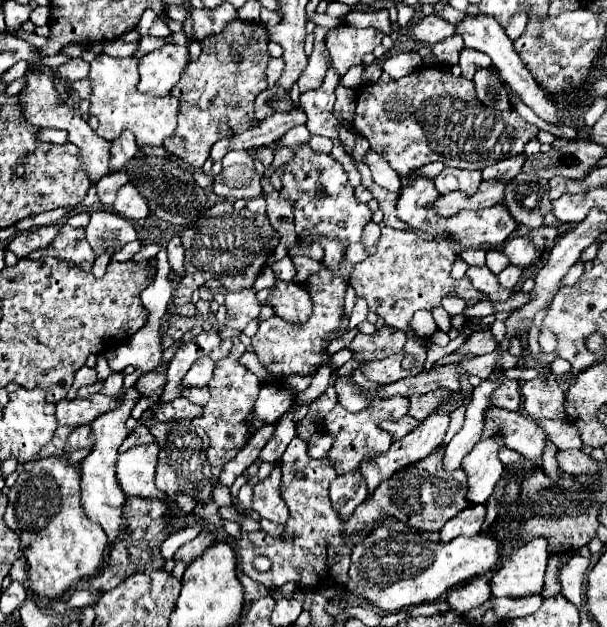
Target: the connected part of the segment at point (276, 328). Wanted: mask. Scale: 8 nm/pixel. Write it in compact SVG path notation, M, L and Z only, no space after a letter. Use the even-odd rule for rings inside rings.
M343 258L339 264L339 270L327 270L321 262L321 270L311 274L307 282L307 290L313 302L313 312L311 318L305 324L291 324L283 318L271 316L263 322L259 322L257 334L251 338L251 350L259 356L261 364L267 368L269 378L263 380L261 384L275 384L279 378L297 374L297 376L311 376L315 374L323 364L331 362L331 356L327 354L327 338L331 332L345 332L349 320L345 318L345 306L343 306L343 296L345 296L345 284L353 272L353 264Z

